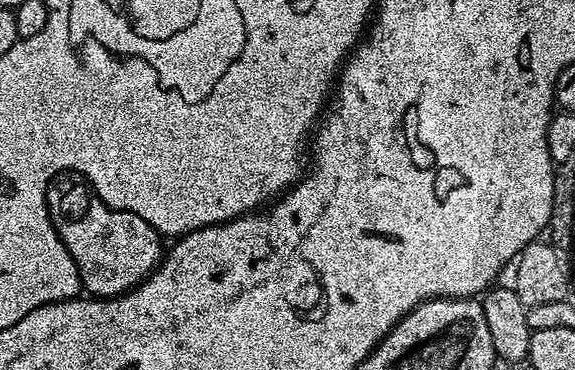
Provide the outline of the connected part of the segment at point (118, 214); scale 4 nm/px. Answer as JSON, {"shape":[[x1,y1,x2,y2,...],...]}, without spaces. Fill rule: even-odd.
{"shape":[[63,172,50,183,48,189,46,189,46,203,48,204,48,212,50,213,50,223,52,223,58,230,60,240,68,248,68,252,72,256,72,260,76,264,78,269,78,281,81,289,85,291,89,297,92,298,118,298,122,294,127,294,129,290,133,290,134,287,140,285,144,279,157,268,158,263,163,261,164,258,164,245,162,246,163,235,156,228,152,228,152,224,148,220,144,220,141,214,132,212,125,208,115,208,112,206,105,206,101,198,97,194,93,193,81,174,77,172]]}

